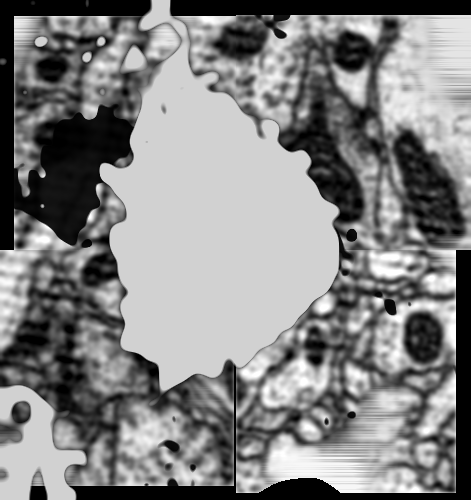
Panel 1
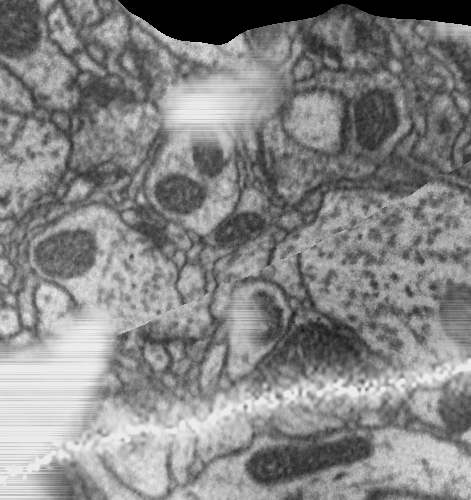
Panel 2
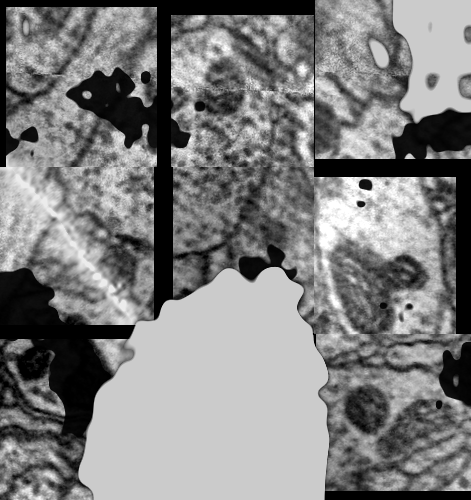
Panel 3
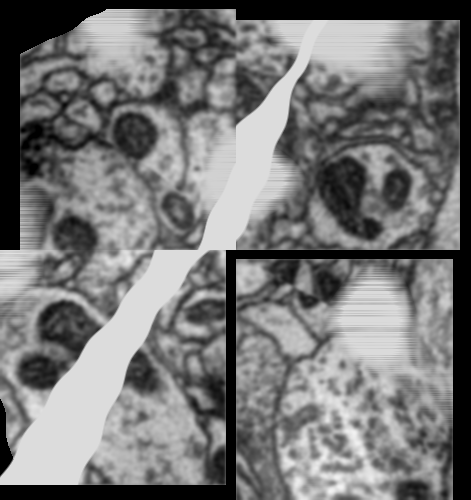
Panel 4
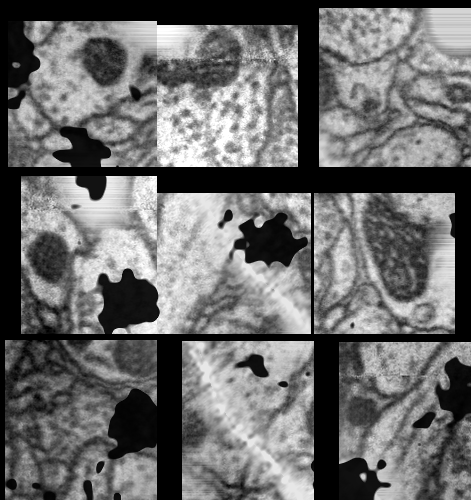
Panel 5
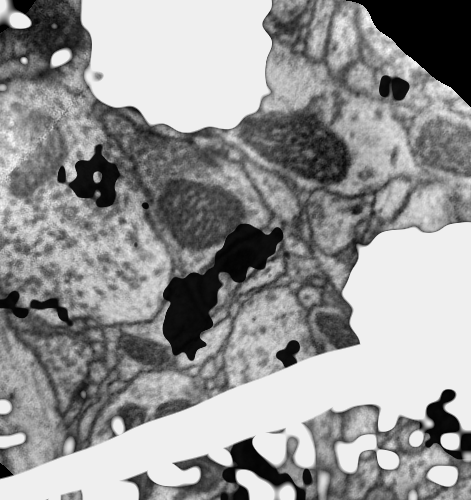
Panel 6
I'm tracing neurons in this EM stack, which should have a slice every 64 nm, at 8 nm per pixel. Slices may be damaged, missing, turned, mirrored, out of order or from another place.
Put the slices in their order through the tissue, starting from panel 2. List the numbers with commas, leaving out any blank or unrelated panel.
2, 1, 6, 5, 3, 4

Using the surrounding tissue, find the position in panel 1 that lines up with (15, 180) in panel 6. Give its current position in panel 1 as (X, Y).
(216, 34)

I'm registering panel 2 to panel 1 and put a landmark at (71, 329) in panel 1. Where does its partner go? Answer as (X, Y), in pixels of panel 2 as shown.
(151, 99)

